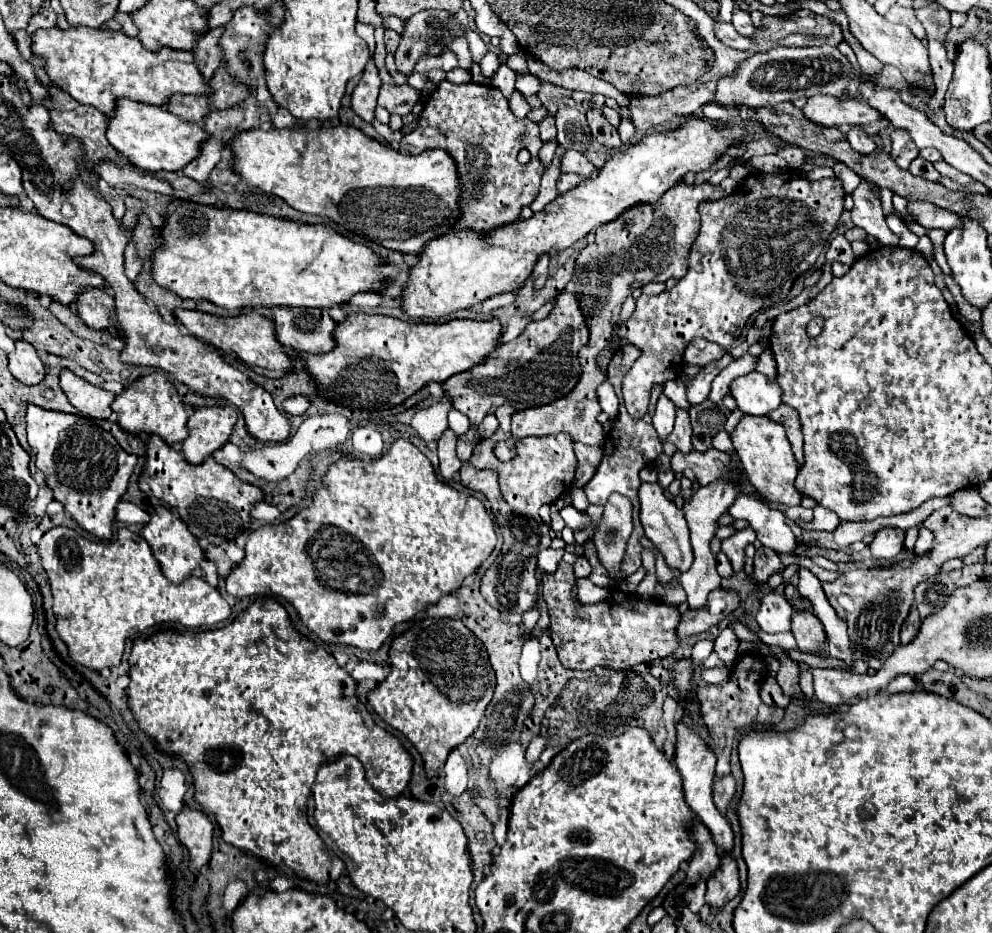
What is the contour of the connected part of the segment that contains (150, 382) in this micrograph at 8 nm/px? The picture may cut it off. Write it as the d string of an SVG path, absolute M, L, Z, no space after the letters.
M153 372L153 374L137 378L121 394L115 396L111 408L117 414L119 426L125 432L129 432L129 434L141 434L141 436L157 434L167 444L183 442L187 438L187 426L185 426L187 424L187 412L185 412L185 404L181 402L175 386L169 382L169 378L165 374Z

